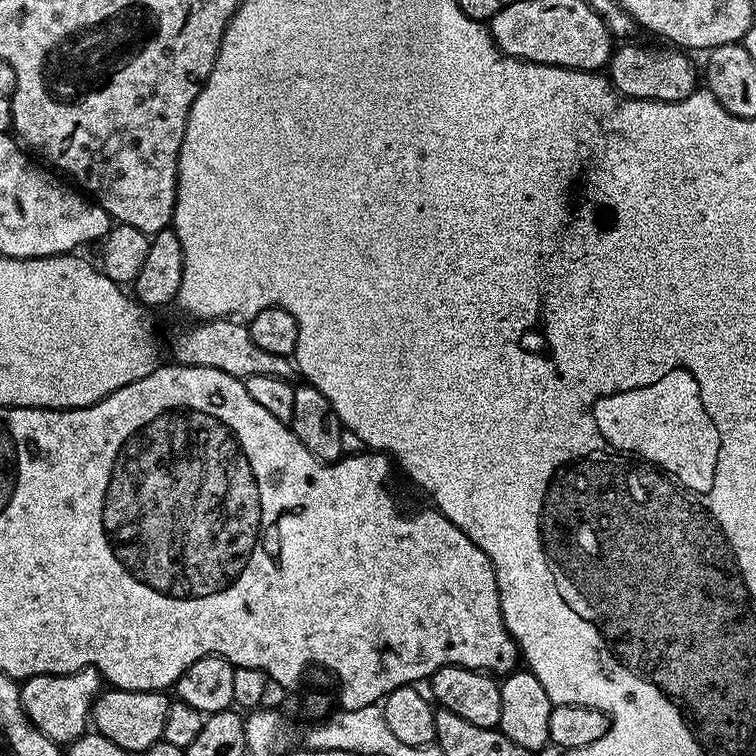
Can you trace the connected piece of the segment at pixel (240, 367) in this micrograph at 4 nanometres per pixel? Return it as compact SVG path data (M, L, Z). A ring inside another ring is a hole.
M239 319L201 320L189 325L189 328L184 328L172 336L171 359L175 363L222 370L222 374L230 374L235 380L244 380L249 376L273 376L287 381L293 379L293 361L287 356L270 354L254 346L254 342L246 338L245 325Z

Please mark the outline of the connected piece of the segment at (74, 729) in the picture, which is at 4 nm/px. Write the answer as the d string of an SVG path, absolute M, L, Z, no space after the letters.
M82 668L78 672L69 672L66 676L32 676L20 684L20 697L24 713L32 719L32 725L42 734L46 734L51 740L55 740L61 746L67 746L73 740L84 735L90 724L90 713L97 696L102 691L102 677L95 668Z

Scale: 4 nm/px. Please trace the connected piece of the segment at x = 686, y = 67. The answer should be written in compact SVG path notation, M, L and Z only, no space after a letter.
M624 44L615 49L606 65L606 75L621 97L630 100L661 100L678 102L697 91L698 68L692 65L687 51L672 46L664 48L639 48L636 44Z

